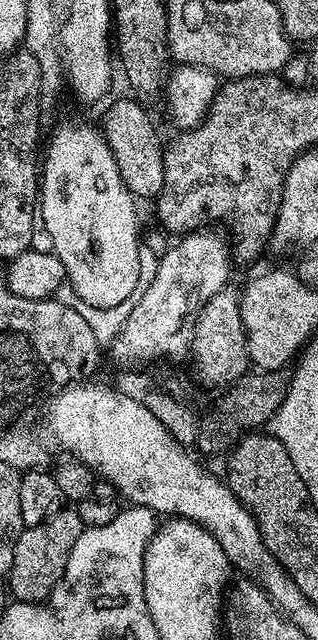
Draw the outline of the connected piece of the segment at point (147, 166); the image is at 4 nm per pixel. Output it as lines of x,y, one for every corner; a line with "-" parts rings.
132,97
117,99
113,108
105,115
103,134
107,145
113,151
115,165
121,174
125,188
138,200
149,199
161,194
165,188
165,152
163,142
157,136
153,123
144,106

